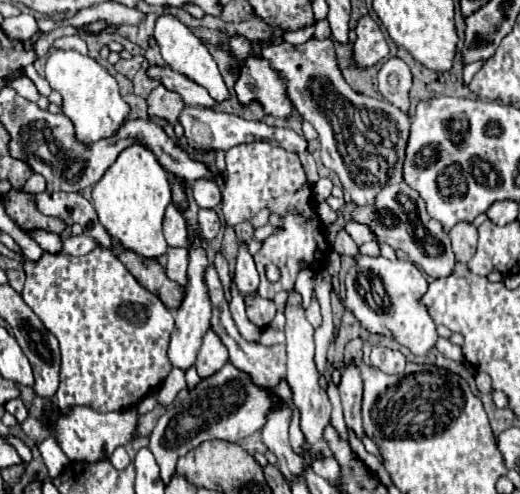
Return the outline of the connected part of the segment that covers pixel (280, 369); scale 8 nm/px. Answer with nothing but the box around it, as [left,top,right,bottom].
[206,266,286,386]

